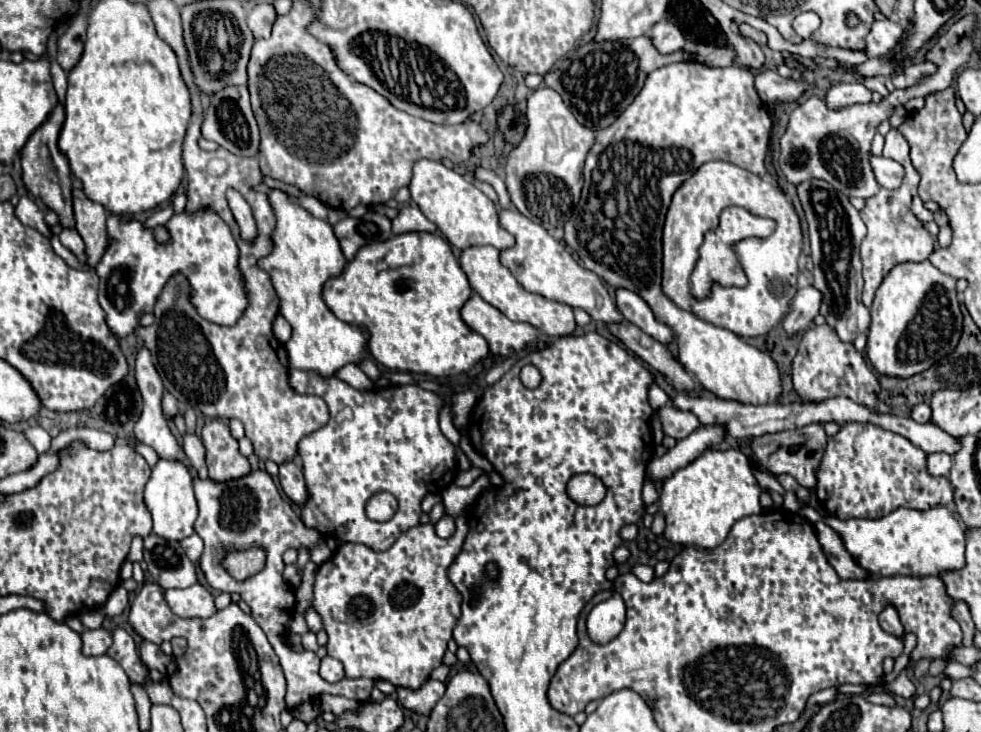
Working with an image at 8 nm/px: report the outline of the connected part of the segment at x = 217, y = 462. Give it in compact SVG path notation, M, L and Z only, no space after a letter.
M207 420L201 430L201 440L207 450L209 478L223 482L251 472L251 464L237 450L237 440L231 436L229 426L219 420Z

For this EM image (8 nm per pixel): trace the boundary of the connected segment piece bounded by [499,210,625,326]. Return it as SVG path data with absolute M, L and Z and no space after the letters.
M499 210L501 226L515 236L515 246L501 252L501 262L511 270L517 282L533 294L545 296L547 300L567 304L571 308L583 308L593 322L609 326L611 322L625 322L623 314L617 310L617 304L609 296L603 280L595 274L579 266L573 256L565 250L565 246L547 234L547 230L529 218L525 218L517 210Z

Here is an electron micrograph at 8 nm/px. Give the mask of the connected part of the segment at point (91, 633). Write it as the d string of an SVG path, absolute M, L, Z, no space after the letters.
M97 628L97 630L83 630L81 640L83 640L83 654L101 656L111 646L113 636L111 636L111 630Z

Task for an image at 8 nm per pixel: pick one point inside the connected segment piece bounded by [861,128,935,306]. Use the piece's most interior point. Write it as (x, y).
(894, 235)

